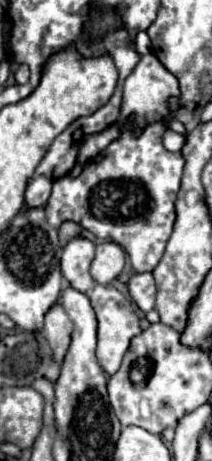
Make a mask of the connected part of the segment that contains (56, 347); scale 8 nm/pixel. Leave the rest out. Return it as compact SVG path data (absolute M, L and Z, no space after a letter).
M55 304L47 312L45 328L41 334L47 338L53 354L55 354L55 362L63 364L63 358L67 354L67 346L71 346L71 320L67 318L65 310L59 304Z

